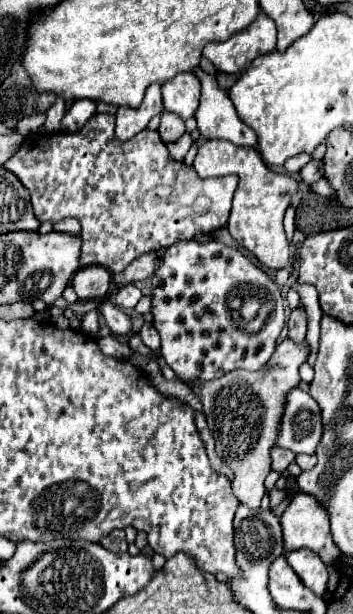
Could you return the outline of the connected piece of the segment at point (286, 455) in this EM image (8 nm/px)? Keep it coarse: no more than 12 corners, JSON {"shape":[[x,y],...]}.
{"shape":[[272,446],[272,470],[284,472],[296,458],[290,450]]}

